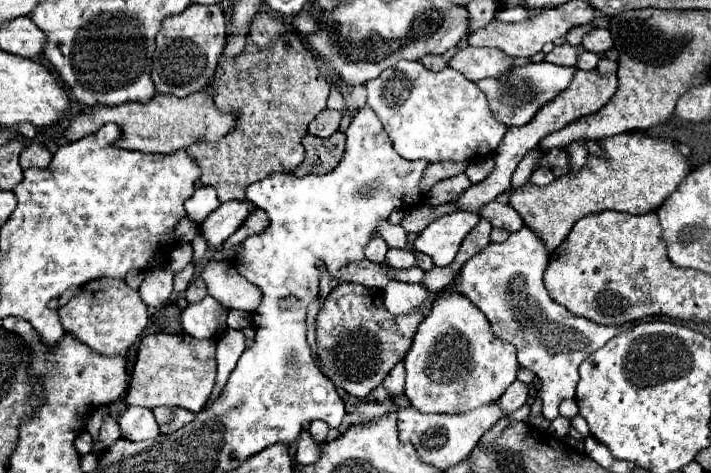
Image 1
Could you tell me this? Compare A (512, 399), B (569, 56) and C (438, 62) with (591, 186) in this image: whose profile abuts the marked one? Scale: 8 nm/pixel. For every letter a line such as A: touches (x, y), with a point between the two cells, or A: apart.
A: apart
B: apart
C: apart

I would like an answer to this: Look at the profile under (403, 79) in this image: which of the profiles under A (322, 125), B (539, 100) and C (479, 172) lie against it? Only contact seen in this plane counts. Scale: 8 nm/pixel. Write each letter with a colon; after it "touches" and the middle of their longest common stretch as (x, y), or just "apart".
A: apart
B: touches (488, 105)
C: touches (481, 158)

